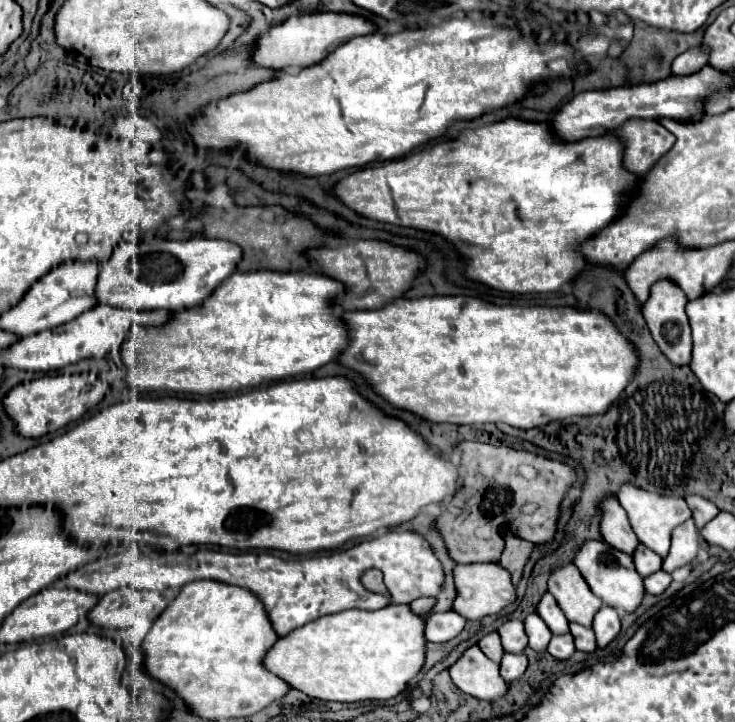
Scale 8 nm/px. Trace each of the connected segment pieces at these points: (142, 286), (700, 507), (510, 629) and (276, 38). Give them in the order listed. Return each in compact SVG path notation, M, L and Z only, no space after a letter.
M195 237L189 241L171 241L171 239L155 239L153 243L121 243L115 247L111 259L101 265L99 283L97 283L97 299L99 303L107 303L111 307L125 307L133 311L147 309L167 309L173 313L185 311L189 307L201 305L213 291L231 277L233 267L237 267L237 259L241 259L241 247L229 241L219 239L203 239Z
M687 495L685 501L689 503L689 507L693 511L693 521L695 521L697 529L705 527L705 523L709 523L719 513L719 509L717 509L715 503L711 503L707 499L701 499L699 495Z
M511 619L511 621L503 623L499 627L499 635L503 641L503 649L507 653L523 653L523 649L527 647L527 635L525 635L523 621Z
M313 13L313 15L297 15L289 17L279 27L273 27L271 31L263 33L257 51L253 51L253 59L265 67L273 69L289 69L289 67L309 67L313 63L319 63L325 59L325 55L331 55L339 45L347 43L353 37L375 33L379 27L361 15L349 15L349 13Z

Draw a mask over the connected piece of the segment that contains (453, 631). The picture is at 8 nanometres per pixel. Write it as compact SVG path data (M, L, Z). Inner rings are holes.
M457 611L427 613L425 637L427 637L427 641L433 641L433 643L451 641L463 631L465 623L467 623L467 619L463 615L459 615Z

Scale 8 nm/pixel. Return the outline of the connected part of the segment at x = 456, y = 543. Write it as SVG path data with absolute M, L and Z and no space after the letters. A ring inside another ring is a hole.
M473 441L461 443L459 449L463 451L463 467L465 459L471 459L471 465L467 465L469 475L467 479L463 477L463 487L455 497L441 505L437 519L437 527L457 563L497 563L503 551L501 527L505 523L511 525L515 535L537 545L555 539L561 501L571 485L579 481L579 467L575 463ZM489 459L491 467L485 465Z

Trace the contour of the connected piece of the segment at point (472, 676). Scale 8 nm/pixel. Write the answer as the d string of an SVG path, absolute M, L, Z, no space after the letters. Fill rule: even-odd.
M477 645L469 647L461 659L449 667L453 683L467 695L495 701L501 699L509 685L499 675L499 665L493 663Z

